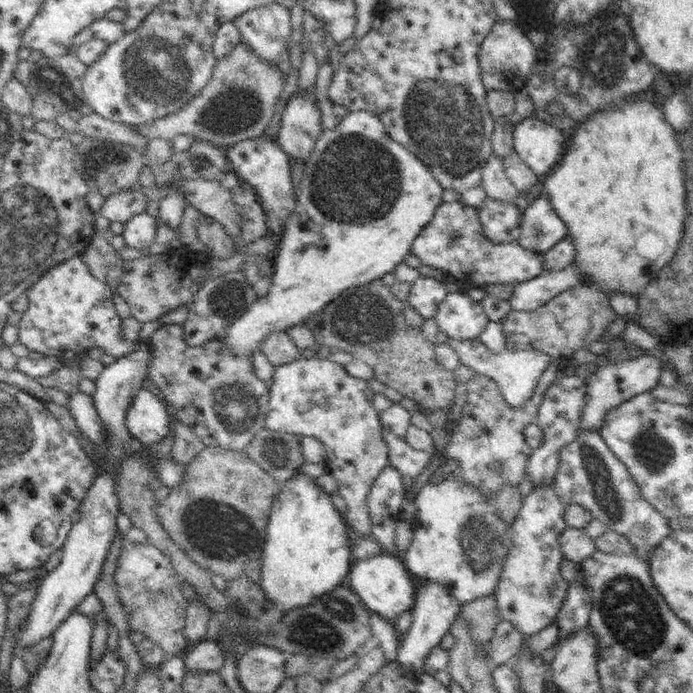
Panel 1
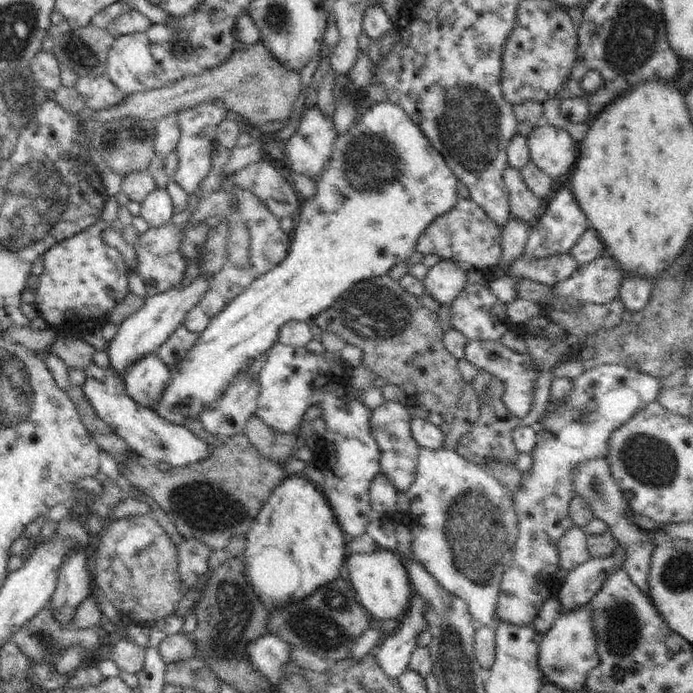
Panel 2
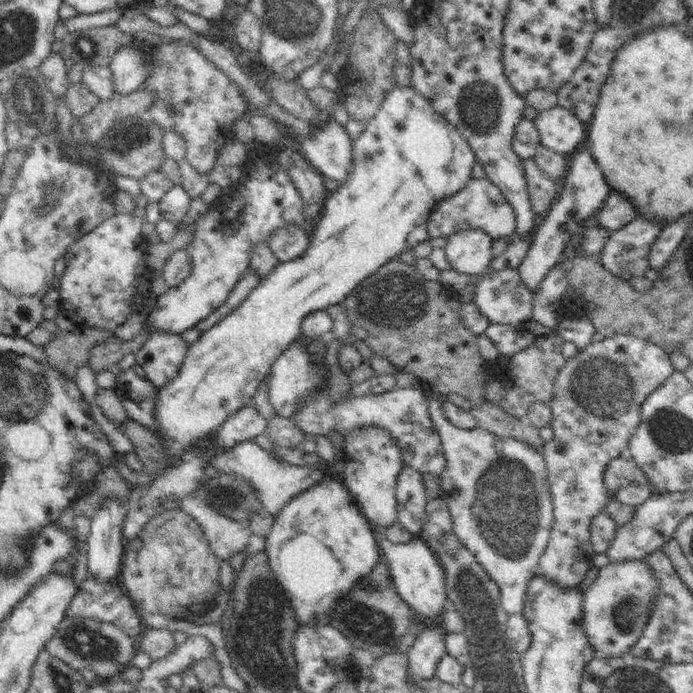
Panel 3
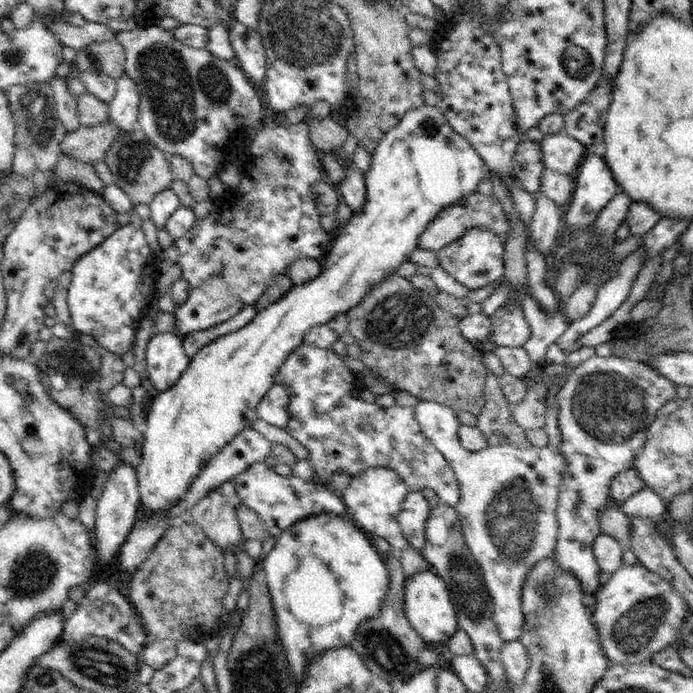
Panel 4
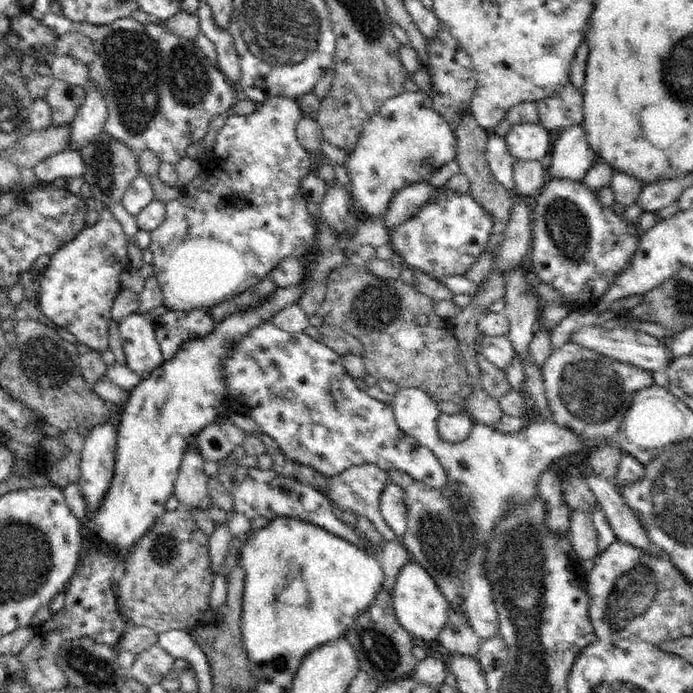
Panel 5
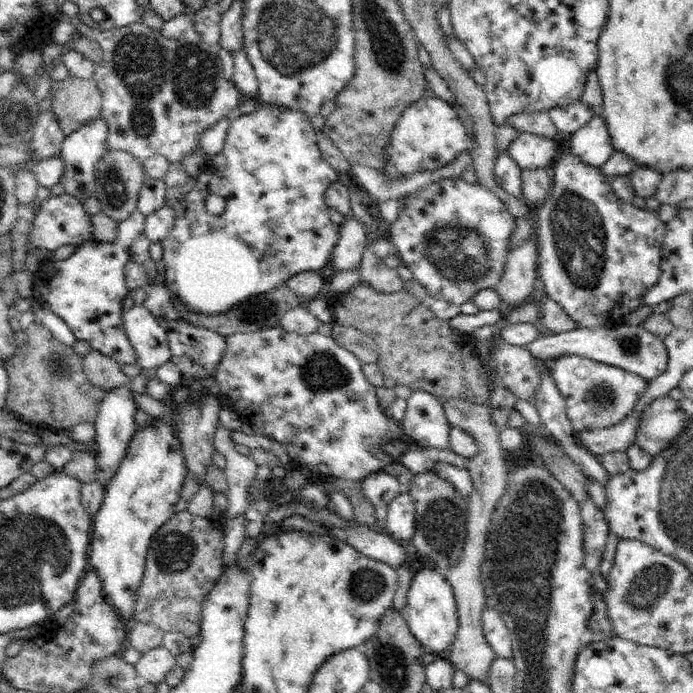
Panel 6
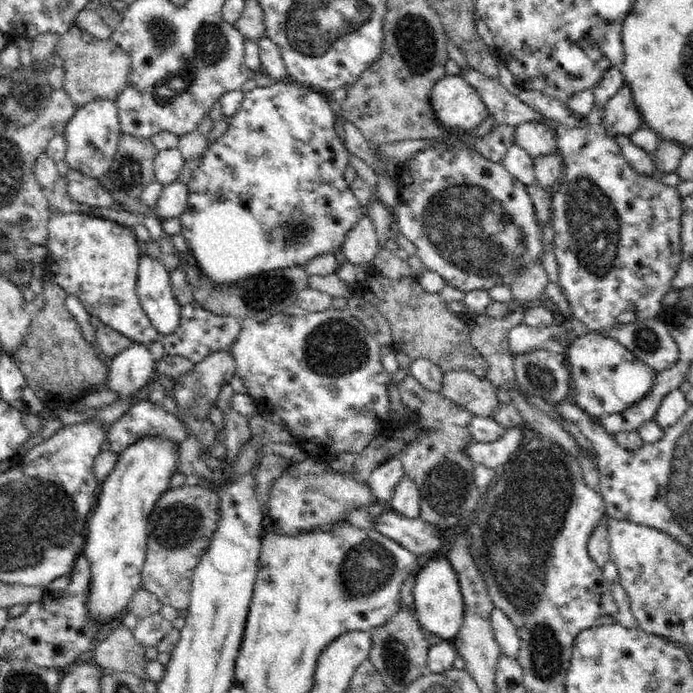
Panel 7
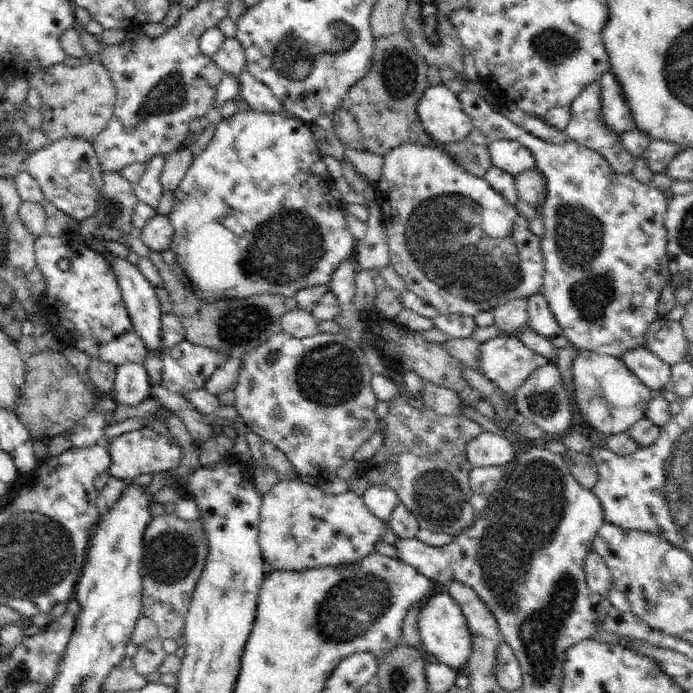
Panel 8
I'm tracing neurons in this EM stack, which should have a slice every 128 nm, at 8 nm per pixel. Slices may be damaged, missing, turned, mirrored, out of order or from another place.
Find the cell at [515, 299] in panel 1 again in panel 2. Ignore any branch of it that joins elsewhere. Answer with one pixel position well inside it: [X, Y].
[598, 282]

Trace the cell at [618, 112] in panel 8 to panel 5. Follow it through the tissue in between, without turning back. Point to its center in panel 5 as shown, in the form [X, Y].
[571, 159]

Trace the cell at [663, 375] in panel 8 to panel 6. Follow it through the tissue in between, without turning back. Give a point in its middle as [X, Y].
[632, 348]

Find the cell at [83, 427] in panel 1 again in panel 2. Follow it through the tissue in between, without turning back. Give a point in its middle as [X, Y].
[154, 439]

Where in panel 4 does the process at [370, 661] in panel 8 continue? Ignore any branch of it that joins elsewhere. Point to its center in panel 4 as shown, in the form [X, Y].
[337, 684]

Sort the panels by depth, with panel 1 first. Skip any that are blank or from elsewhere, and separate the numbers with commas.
1, 2, 3, 4, 5, 6, 7, 8

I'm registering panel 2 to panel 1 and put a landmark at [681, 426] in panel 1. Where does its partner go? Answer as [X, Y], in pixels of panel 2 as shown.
[682, 438]

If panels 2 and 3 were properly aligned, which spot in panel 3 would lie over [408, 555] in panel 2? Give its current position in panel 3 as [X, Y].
[439, 538]

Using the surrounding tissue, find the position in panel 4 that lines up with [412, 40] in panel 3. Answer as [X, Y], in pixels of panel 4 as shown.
[423, 57]

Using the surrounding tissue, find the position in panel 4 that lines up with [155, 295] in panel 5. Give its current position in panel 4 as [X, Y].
[178, 306]

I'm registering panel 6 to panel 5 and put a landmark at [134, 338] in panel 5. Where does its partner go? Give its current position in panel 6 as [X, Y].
[145, 340]

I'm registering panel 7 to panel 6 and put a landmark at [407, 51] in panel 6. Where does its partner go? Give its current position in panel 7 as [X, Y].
[428, 31]

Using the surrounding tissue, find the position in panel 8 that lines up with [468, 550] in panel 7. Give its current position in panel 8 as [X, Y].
[465, 568]

